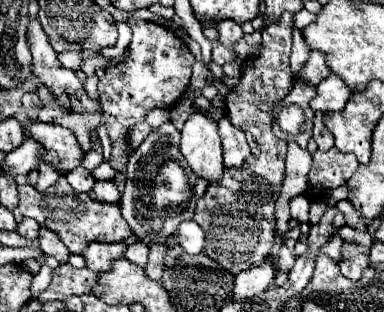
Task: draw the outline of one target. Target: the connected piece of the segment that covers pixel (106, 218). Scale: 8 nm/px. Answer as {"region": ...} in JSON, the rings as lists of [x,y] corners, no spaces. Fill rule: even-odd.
{"region":[[[60,176],[56,184],[46,190],[46,194],[36,192],[30,184],[18,186],[18,194],[18,210],[22,212],[22,216],[28,216],[40,226],[56,232],[72,254],[80,254],[88,246],[88,242],[122,242],[126,236],[132,236],[132,230],[122,218],[118,204],[96,204],[90,196],[72,192],[72,186],[64,180],[64,176]]]}

